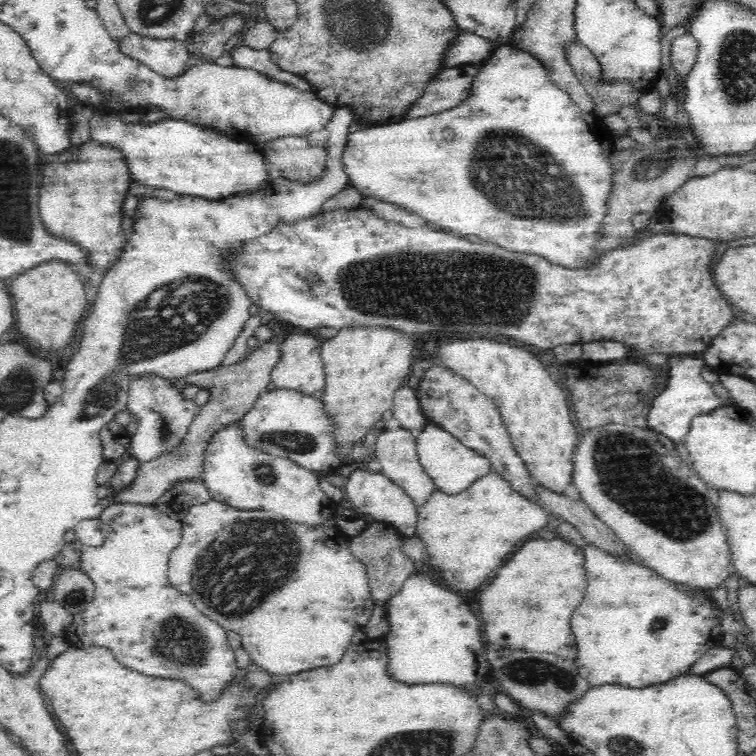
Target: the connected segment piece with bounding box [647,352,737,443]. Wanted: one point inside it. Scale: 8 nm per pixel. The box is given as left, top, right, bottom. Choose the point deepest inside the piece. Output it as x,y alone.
687,395

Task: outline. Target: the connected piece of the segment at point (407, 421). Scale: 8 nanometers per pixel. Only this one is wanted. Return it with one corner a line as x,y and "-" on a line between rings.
406,385
400,387
393,396
391,408
393,418
400,422
401,428
409,430
415,437
426,428
429,420
421,413
417,404
417,396
414,388

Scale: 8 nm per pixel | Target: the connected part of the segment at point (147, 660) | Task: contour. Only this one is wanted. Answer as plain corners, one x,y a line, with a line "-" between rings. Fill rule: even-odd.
105,504
99,516
100,527
104,531
104,544
98,547
85,547
81,556
81,570
92,580
95,587
93,602
84,612
73,618
65,630
65,638
70,645
80,648
110,648
112,656
130,670
142,672
146,676
180,680
197,692
203,704
216,702
240,676
240,666
236,662
234,649
229,646
227,630
217,622
204,616
194,608
192,600
168,584
168,563
170,553
183,538
183,524
160,512
153,505

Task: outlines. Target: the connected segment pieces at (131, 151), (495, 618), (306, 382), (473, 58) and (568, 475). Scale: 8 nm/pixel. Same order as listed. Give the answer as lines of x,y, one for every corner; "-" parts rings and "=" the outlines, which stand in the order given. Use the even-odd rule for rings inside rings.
96,107
94,112
100,114
92,117
92,140
122,146
127,154
131,177
137,183
166,188
176,194
224,200
264,188
274,174
265,161
263,151
252,141
212,134
212,130
200,130
200,126
188,126
188,122
158,122
152,126
140,122
126,124
118,115
106,114
=
566,538
529,539
496,572
488,588
478,594
484,641
493,647
515,651
558,654
569,661
576,658
570,616
582,603
586,590
584,553
=
289,334
280,343
282,360
274,366
274,370
271,372
271,383
278,389
295,390
295,392
300,392
304,396
310,396
316,391
322,391
324,385
326,385
326,376
319,353
320,344
320,340
310,334
=
463,31
458,38
454,38
450,43
450,50
448,50
448,56
444,58
444,62
448,62
446,64
448,68
476,67
484,63
494,48
496,46
493,46
493,42
486,38
=
458,340
458,342
450,342
450,344
442,344
439,362
442,366
459,374
460,377
466,378
482,394
490,397
496,403
513,447
535,482
556,494
569,492
570,484
573,484
574,454
576,446
578,446
579,434
570,420
570,410
568,410
564,390
552,380
550,374
546,372
546,368
542,366
542,362
522,348
514,348
508,344
490,342
490,340
466,340
466,342

